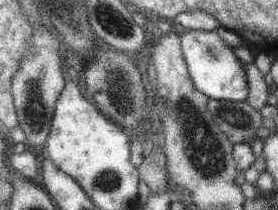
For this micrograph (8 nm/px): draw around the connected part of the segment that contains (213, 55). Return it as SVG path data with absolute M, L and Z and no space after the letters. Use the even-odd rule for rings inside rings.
M182 29L179 35L188 76L196 90L207 98L228 101L244 101L247 98L247 82L243 64L236 58L234 48L219 39L214 31Z

